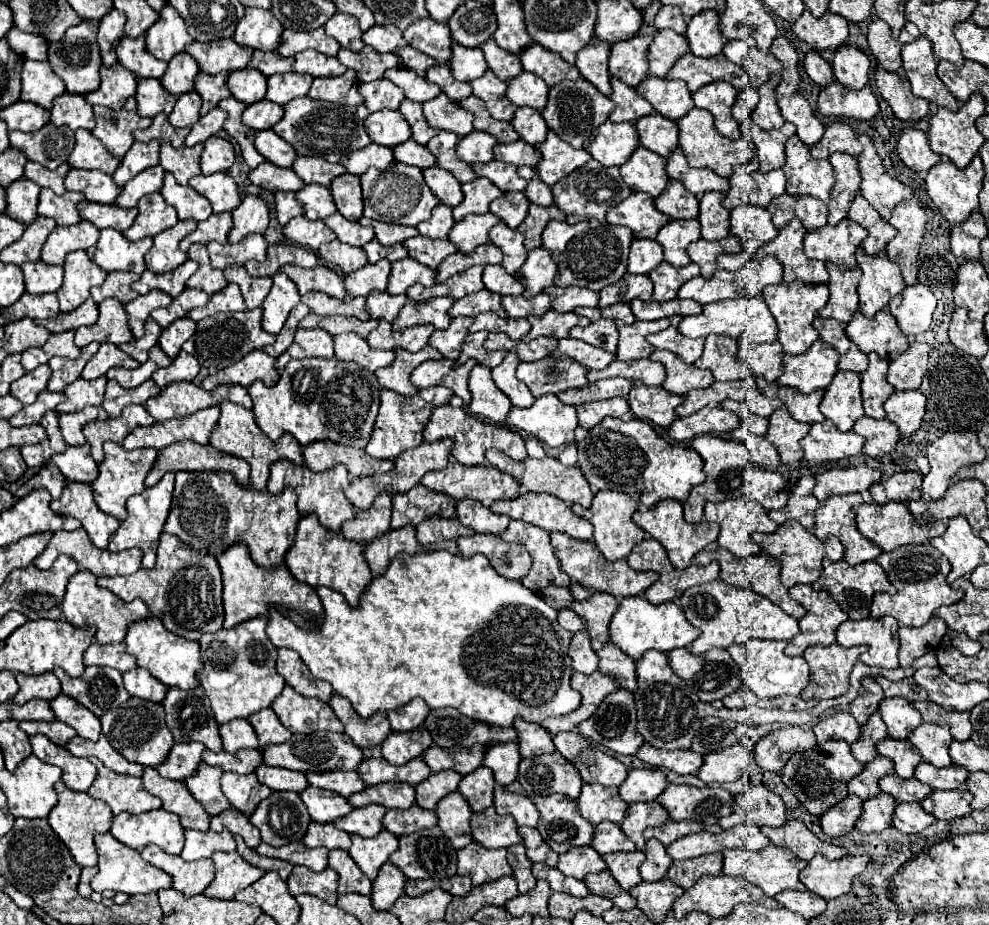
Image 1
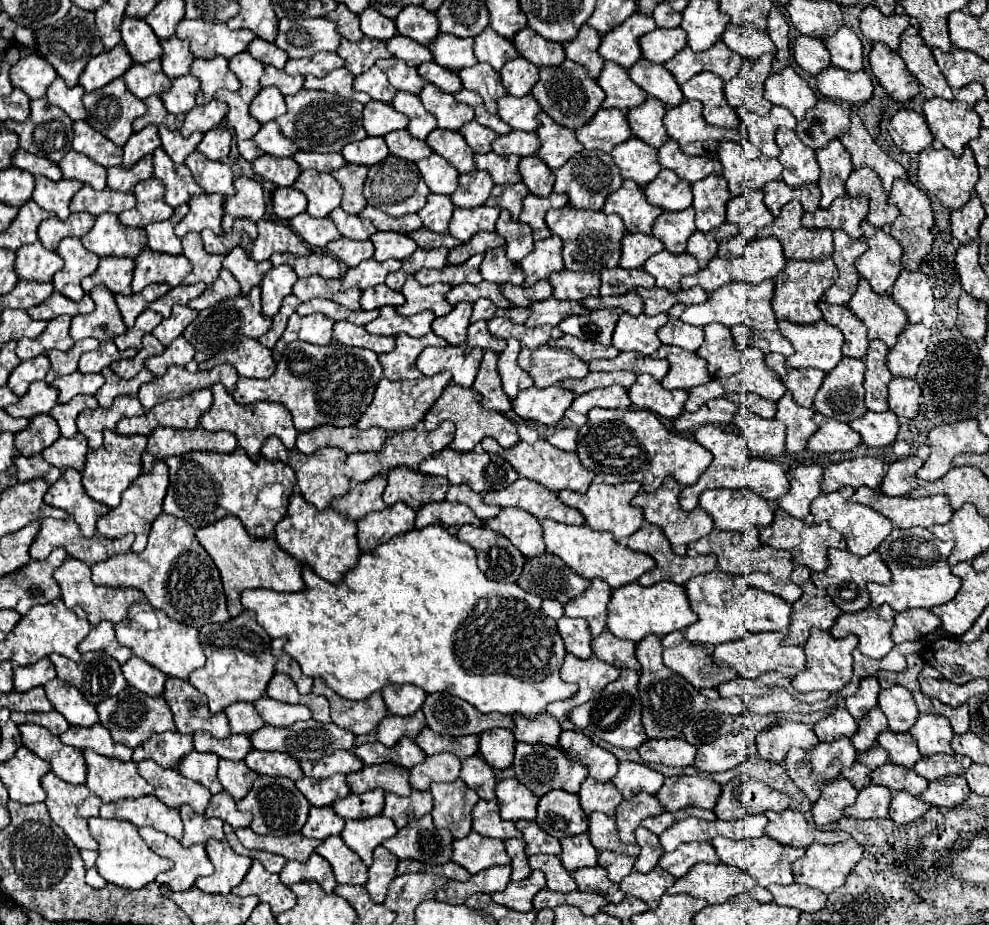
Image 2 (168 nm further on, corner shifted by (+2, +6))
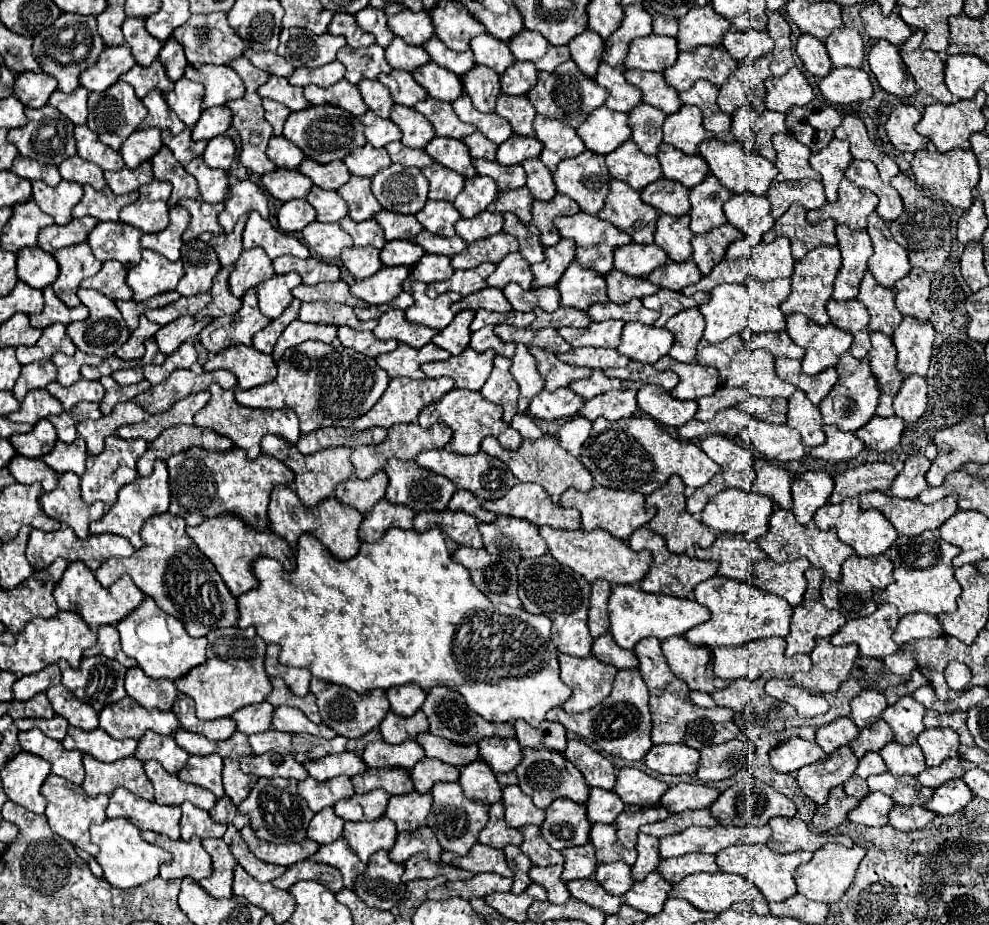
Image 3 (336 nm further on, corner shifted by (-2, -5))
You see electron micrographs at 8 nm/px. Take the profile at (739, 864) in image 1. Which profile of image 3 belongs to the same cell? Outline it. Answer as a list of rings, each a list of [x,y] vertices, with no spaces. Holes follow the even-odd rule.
[[[732,845],[716,853],[716,863],[724,873],[738,873],[746,879],[754,881],[766,901],[784,901],[792,895],[796,895],[796,883],[794,883],[794,869],[802,863],[808,863],[812,859],[812,853],[808,851],[796,851],[796,853],[776,853],[768,849],[768,845]]]

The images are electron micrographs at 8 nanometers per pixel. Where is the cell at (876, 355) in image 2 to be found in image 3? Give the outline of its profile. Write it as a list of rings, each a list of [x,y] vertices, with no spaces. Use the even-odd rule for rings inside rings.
[[[870,333],[870,341],[872,341],[872,349],[868,353],[868,361],[870,361],[872,375],[880,385],[876,415],[892,417],[894,415],[892,399],[896,397],[902,385],[902,375],[896,369],[896,347],[890,341],[890,337],[884,337],[884,333]]]

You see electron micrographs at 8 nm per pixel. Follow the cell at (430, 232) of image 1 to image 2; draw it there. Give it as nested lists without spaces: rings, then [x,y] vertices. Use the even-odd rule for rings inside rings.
[[[430,192],[426,206],[418,212],[418,216],[422,218],[422,222],[428,230],[448,232],[448,222],[452,218],[452,212],[454,212],[454,204],[452,204],[450,196]]]

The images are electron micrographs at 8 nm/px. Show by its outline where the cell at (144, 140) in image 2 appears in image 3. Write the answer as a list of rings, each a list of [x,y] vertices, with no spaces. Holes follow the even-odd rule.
[[[150,127],[146,131],[136,131],[132,133],[120,149],[120,155],[126,163],[128,169],[136,169],[144,161],[152,161],[152,157],[160,151],[162,139],[160,139],[160,129]]]

